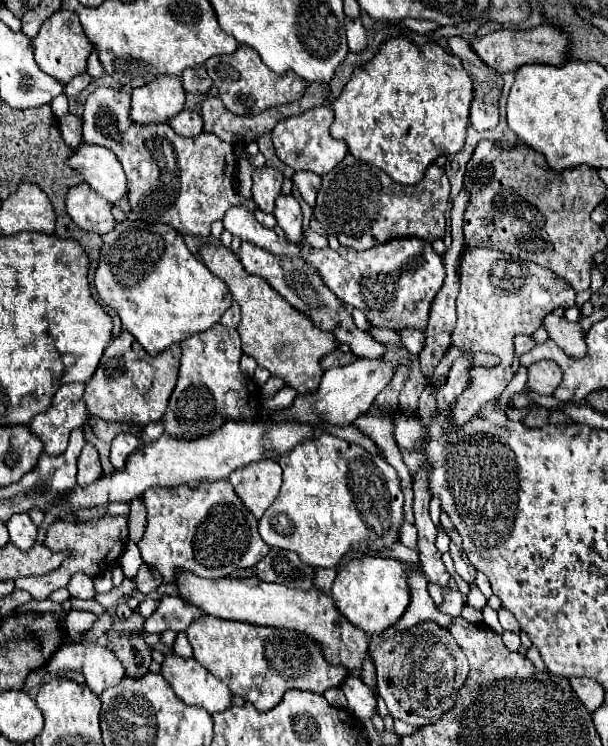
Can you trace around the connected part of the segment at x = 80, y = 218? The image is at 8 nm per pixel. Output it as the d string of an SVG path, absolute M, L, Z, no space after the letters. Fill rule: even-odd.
M88 183L72 187L66 195L68 215L80 229L90 233L104 235L116 225L110 209L112 205L104 201L104 197L100 197L96 191L92 191Z

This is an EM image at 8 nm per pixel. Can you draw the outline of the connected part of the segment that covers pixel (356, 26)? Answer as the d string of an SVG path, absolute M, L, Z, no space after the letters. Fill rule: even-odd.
M346 19L346 35L348 35L348 49L352 53L360 53L366 47L366 31L360 19Z

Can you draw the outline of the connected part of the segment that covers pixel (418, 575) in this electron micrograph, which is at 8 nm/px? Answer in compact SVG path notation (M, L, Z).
M418 567L408 569L406 575L408 575L408 585L410 585L410 605L408 605L404 617L400 617L400 621L396 621L396 625L392 625L390 629L386 629L382 633L384 639L394 637L396 633L412 629L418 623L426 623L426 621L432 621L440 627L448 625L450 617L440 613L438 607L434 605L432 597L428 595L428 577Z

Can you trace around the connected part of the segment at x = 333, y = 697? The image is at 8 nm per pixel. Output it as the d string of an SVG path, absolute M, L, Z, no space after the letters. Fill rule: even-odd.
M338 687L328 689L324 693L324 697L334 707L346 708L347 706L347 700L344 694L342 693L342 690Z

